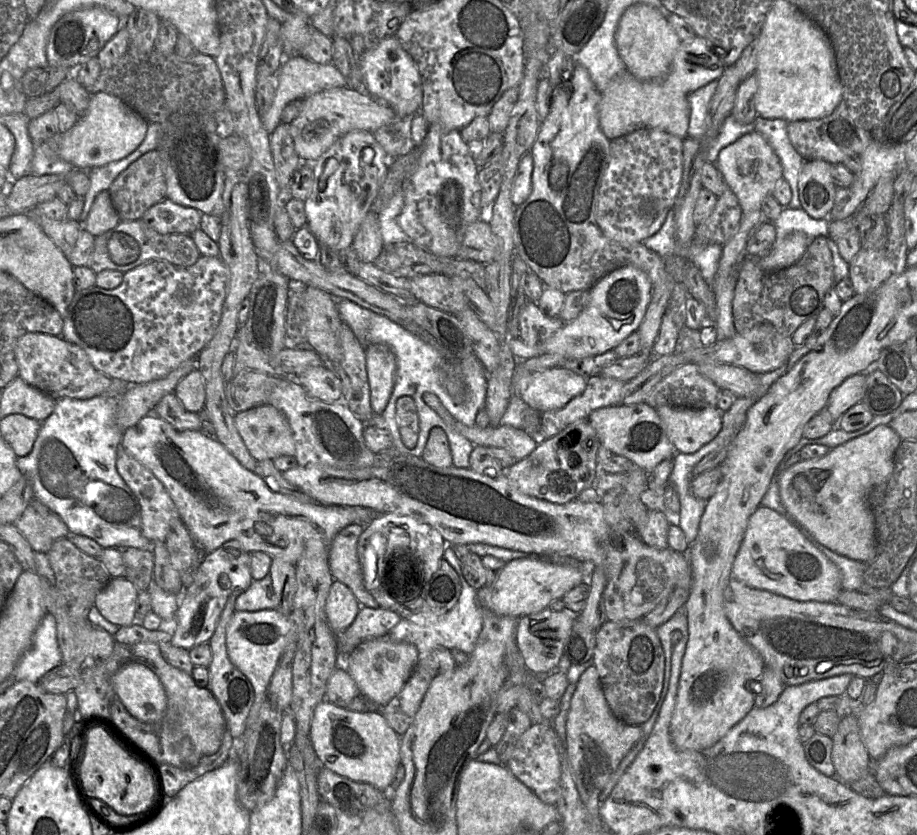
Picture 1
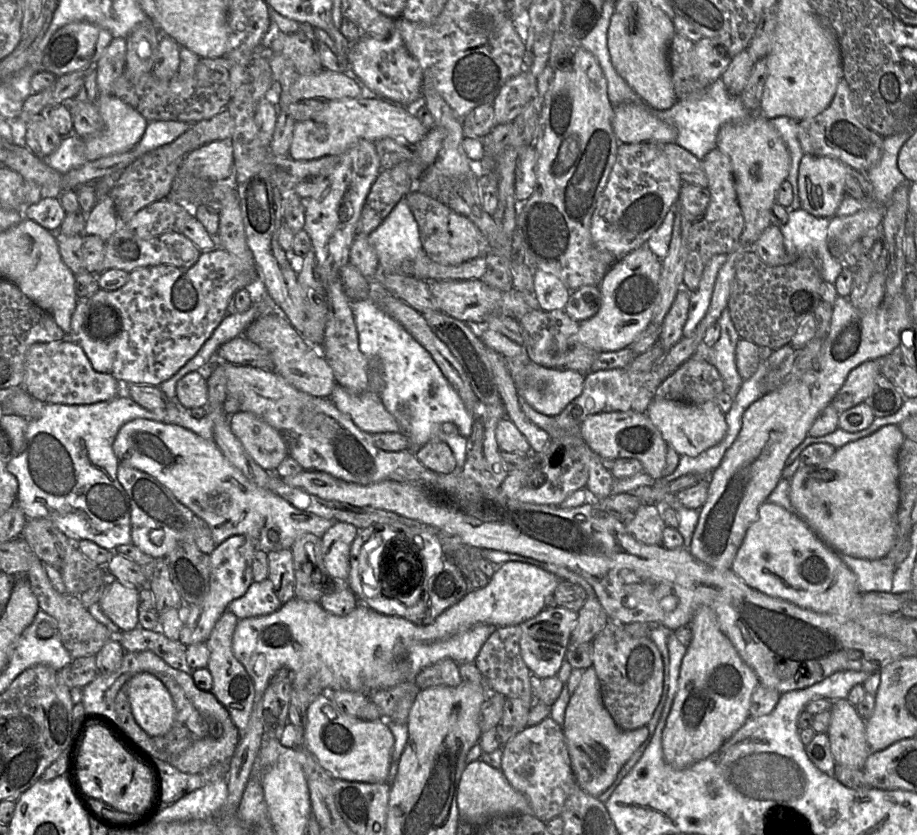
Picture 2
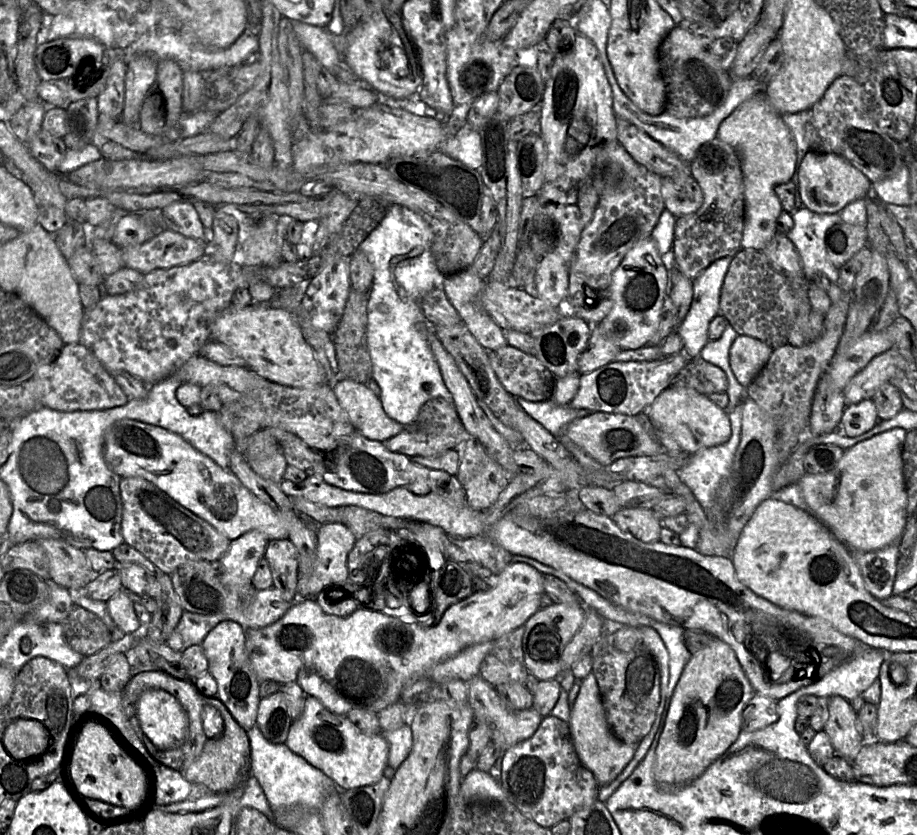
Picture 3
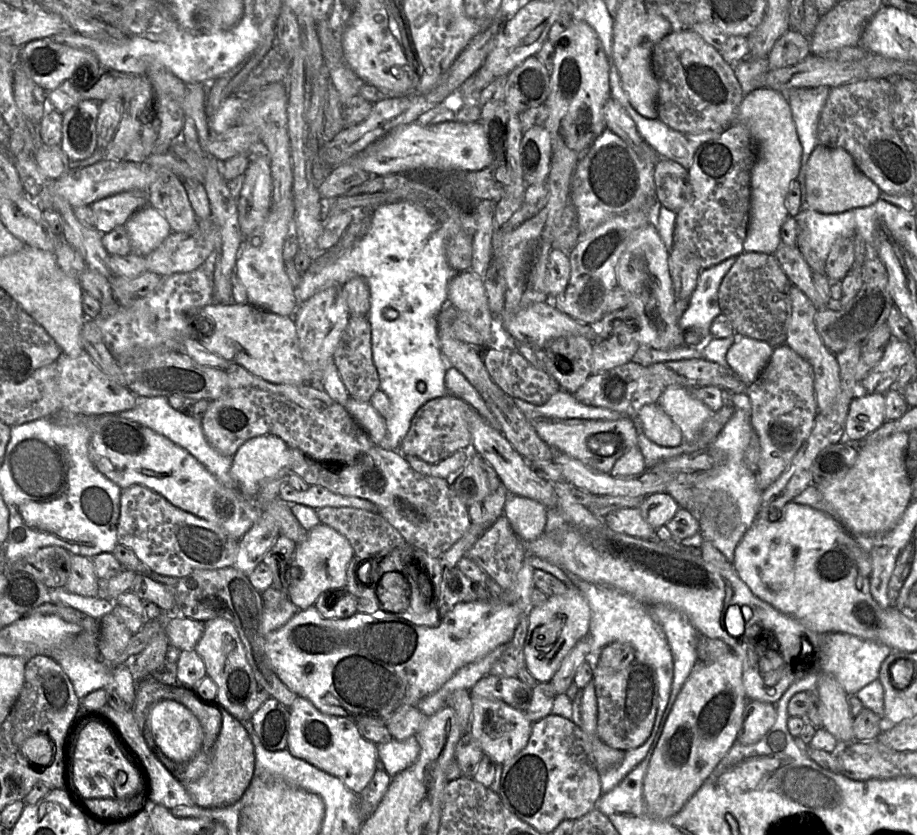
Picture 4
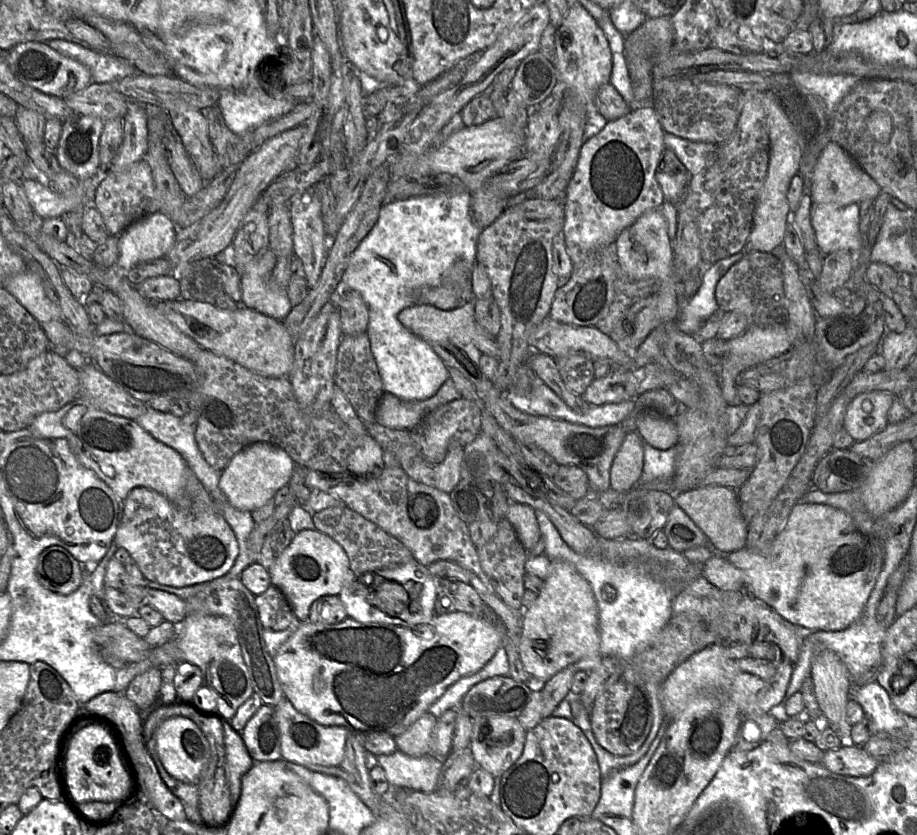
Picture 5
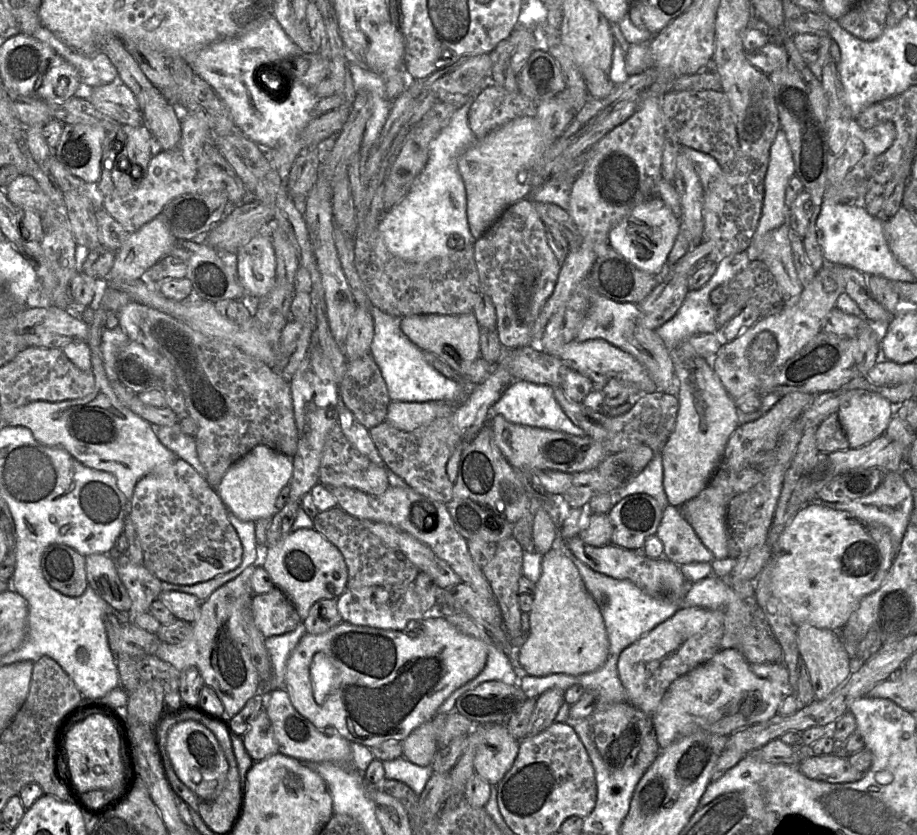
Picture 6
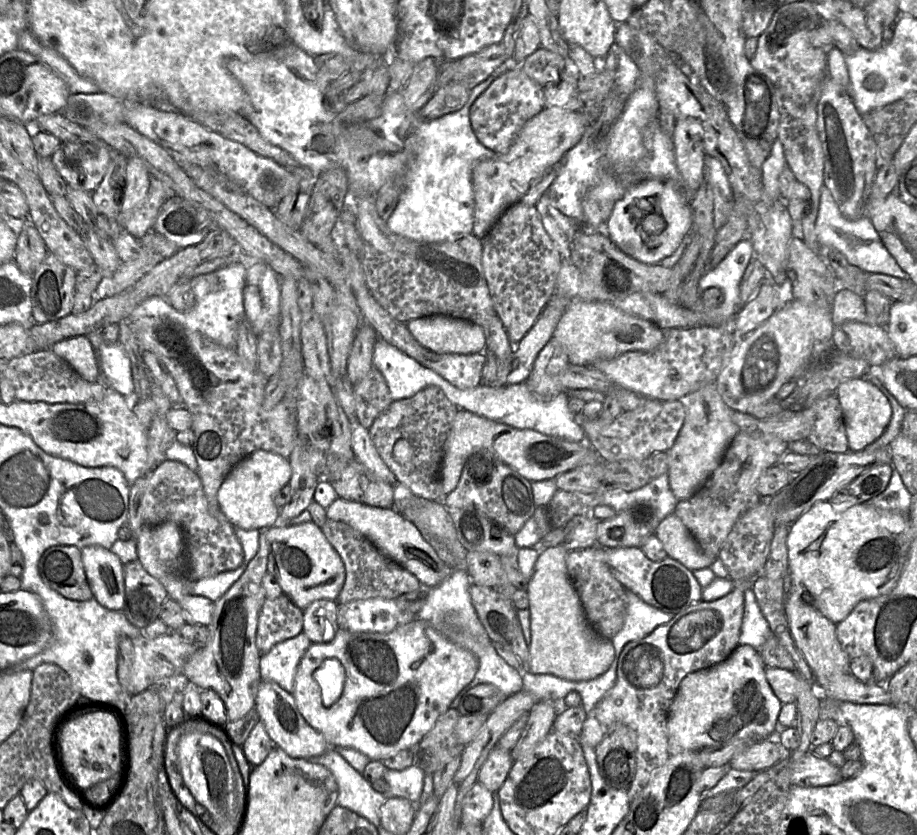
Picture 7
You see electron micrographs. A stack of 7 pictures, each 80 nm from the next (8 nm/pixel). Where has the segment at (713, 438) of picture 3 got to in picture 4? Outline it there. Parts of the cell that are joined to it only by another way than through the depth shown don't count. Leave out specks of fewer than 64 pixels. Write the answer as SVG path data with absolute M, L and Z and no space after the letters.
M669 386L659 396L657 405L679 428L683 440L694 440L705 422L715 413L696 399L685 386Z

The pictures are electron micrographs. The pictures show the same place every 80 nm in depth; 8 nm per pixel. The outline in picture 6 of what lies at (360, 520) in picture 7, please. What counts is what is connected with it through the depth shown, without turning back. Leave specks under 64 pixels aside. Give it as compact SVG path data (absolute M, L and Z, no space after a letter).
M370 520L363 522L388 546L402 551L419 571L430 575L438 587L447 588L463 582L447 562L411 534L386 523Z

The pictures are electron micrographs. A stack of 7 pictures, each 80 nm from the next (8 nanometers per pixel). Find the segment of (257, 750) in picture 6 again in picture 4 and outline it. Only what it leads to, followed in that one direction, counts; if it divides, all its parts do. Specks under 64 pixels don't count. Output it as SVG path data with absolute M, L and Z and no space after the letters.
M269 698L252 715L251 723L263 746L269 751L287 748L289 709L278 700Z

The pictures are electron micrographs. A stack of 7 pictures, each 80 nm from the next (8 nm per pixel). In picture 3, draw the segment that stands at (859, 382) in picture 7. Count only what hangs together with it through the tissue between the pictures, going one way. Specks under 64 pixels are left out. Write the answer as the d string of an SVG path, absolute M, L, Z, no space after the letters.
M872 399L847 405L839 426L848 437L856 437L871 430L880 421Z

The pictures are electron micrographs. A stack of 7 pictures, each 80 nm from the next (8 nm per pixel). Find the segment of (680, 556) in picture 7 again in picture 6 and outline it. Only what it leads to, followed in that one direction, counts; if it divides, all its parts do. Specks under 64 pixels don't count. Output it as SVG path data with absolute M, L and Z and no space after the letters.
M678 507L665 508L656 536L663 543L664 556L679 566L714 560Z

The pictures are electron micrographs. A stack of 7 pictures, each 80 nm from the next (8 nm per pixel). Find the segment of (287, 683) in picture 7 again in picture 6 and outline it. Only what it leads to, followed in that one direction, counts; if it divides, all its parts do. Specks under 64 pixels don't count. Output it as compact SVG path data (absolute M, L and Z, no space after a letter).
M301 620L295 630L265 638L265 645L274 671L273 690L278 688L284 689L287 660L306 633L304 621Z

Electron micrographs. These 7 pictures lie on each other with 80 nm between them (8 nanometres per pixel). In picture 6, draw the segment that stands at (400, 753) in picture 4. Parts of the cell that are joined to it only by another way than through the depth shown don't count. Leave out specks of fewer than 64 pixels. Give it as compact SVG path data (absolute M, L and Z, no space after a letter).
M404 756L391 761L383 761L385 778L400 781L409 786L418 796L424 791L433 774L432 765L418 766Z

